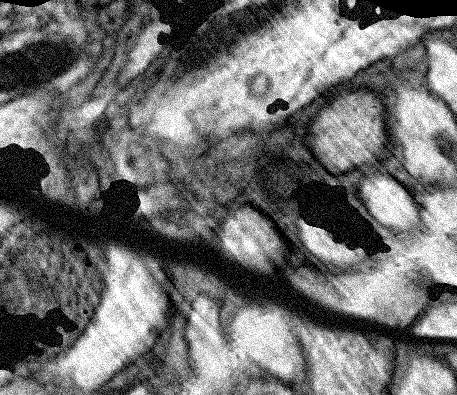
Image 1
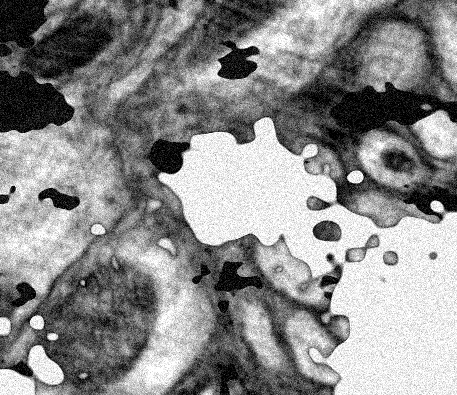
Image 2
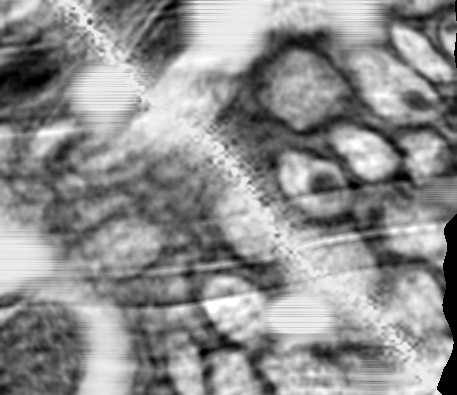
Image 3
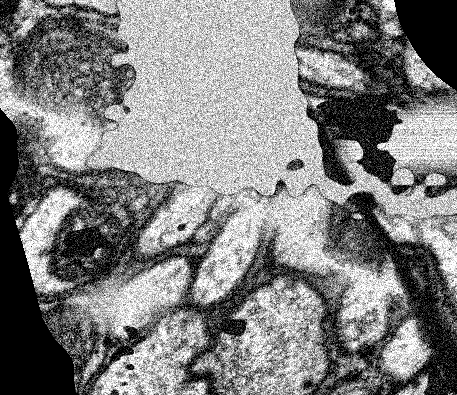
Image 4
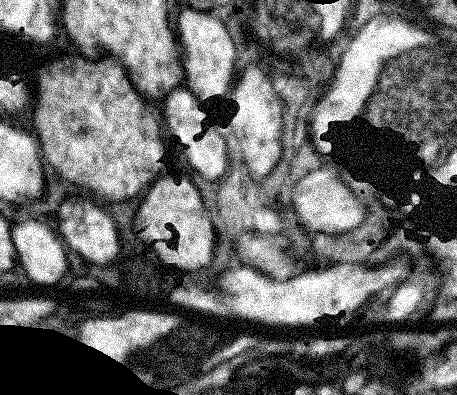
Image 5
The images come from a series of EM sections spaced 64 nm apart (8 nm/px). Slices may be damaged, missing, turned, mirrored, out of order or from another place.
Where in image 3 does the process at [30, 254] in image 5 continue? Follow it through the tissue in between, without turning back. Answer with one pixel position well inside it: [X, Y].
[371, 156]

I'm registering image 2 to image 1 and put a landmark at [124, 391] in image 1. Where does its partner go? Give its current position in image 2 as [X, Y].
[196, 392]

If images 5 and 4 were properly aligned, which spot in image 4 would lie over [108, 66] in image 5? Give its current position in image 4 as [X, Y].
[205, 363]

